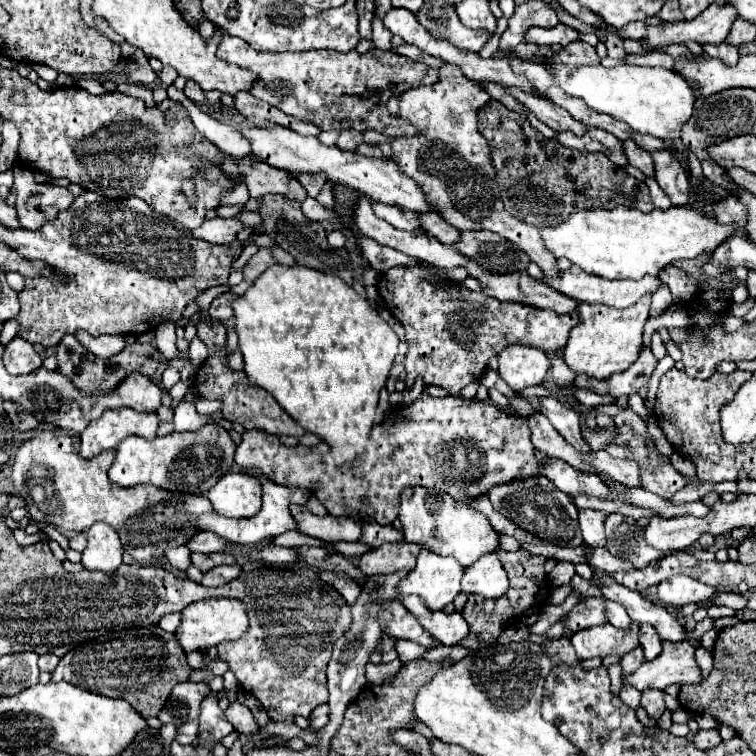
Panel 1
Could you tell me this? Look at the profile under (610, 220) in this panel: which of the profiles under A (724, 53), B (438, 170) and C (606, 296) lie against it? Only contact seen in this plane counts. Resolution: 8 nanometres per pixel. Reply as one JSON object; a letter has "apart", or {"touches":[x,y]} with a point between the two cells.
{"A":"apart","B":{"touches":[544,245]},"C":{"touches":[610,278]}}

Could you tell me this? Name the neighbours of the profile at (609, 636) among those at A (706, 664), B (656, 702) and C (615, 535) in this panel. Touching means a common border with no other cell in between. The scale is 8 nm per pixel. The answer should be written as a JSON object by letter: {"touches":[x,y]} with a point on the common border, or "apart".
{"A":"apart","B":"apart","C":"apart"}

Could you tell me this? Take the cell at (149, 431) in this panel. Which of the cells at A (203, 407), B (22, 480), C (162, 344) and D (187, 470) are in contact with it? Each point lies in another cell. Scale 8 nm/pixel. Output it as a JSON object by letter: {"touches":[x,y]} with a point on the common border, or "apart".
{"A":"apart","B":{"touches":[94,455]},"C":"apart","D":{"touches":[136,435]}}

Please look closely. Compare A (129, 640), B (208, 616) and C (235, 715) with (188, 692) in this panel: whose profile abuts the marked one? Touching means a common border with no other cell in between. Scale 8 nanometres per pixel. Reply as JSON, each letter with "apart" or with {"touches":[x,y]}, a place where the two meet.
{"A":{"touches":[169,695]},"B":"apart","C":"apart"}

